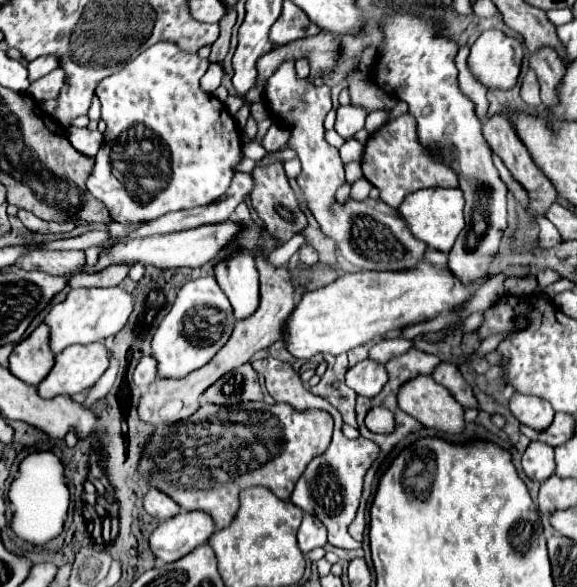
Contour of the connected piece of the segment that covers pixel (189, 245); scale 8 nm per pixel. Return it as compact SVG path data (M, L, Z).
M223 221L223 223L213 223L213 225L201 225L195 229L187 229L181 233L167 233L167 235L153 235L153 237L143 237L143 239L127 239L115 243L109 251L99 253L99 261L95 265L83 265L77 269L77 273L97 273L109 265L117 263L141 263L141 265L155 265L159 269L173 269L173 267L199 267L213 259L223 245L227 245L231 239L237 237L241 231L239 223L233 221Z

